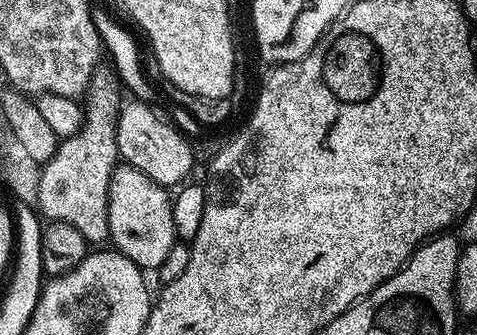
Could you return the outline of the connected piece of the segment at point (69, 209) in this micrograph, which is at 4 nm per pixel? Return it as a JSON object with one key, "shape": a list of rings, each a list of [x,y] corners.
{"shape":[[[104,65],[97,66],[88,82],[88,89],[82,99],[84,121],[73,135],[61,138],[56,144],[54,157],[43,164],[41,183],[38,189],[38,211],[45,220],[57,221],[74,225],[78,233],[82,233],[84,240],[90,245],[100,245],[109,238],[108,233],[108,190],[112,170],[118,166],[118,152],[116,150],[116,122],[120,119],[122,98],[120,99],[121,84],[117,76]]]}

